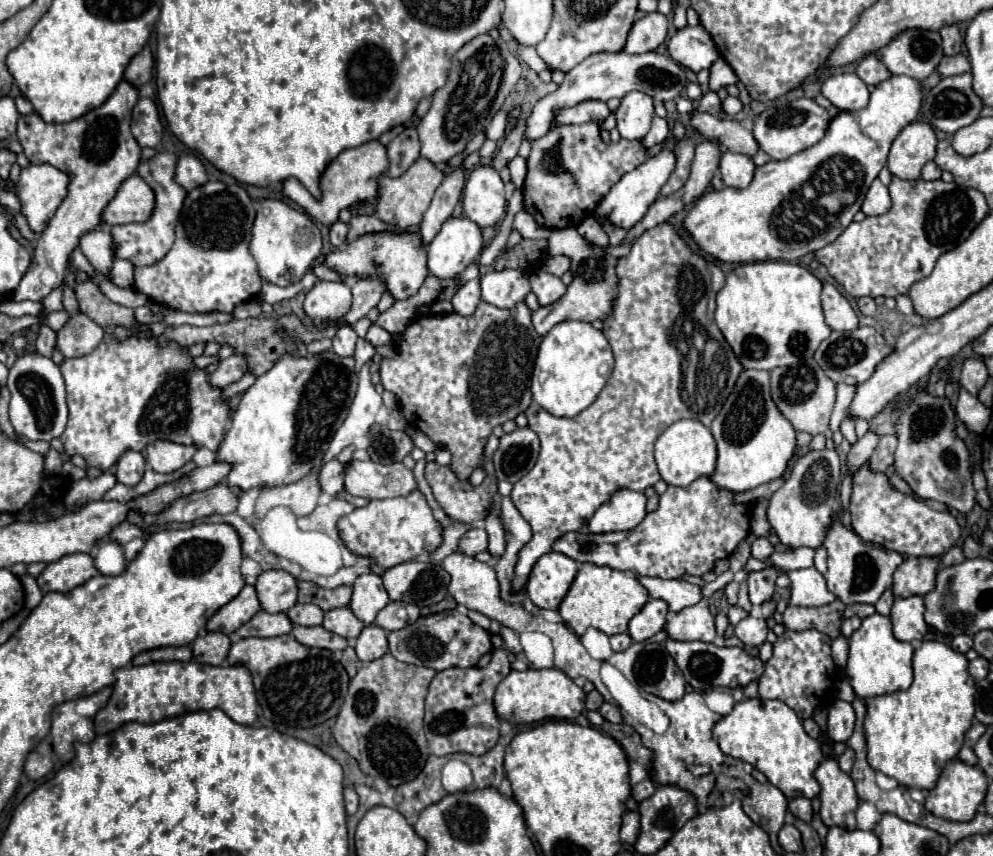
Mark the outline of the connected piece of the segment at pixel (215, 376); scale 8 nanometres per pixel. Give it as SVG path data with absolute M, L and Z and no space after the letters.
M229 356L225 360L219 362L219 368L209 376L211 384L213 386L219 386L219 388L225 388L237 380L241 380L241 376L247 372L245 368L245 356Z

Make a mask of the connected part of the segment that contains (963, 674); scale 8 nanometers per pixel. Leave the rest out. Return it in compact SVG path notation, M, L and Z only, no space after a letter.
M923 640L913 654L913 684L907 690L895 690L867 700L865 716L865 740L867 740L867 760L873 770L879 770L895 780L901 786L929 790L933 788L941 768L957 756L963 734L971 726L975 712L975 682L967 674L969 660L965 654L955 652L943 642Z

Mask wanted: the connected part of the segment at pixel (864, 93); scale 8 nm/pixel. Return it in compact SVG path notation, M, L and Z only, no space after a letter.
M853 72L833 74L821 84L821 94L839 110L861 110L869 102L867 84Z

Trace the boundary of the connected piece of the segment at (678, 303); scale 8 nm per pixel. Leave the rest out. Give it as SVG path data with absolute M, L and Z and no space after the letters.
M671 222L659 224L639 236L633 242L631 252L617 260L615 272L617 296L611 304L609 316L603 320L603 336L613 348L615 368L605 388L597 400L575 418L557 418L539 408L535 402L525 410L529 428L537 432L541 440L541 454L533 470L511 490L513 504L533 528L533 540L519 552L513 580L515 590L521 590L531 568L543 554L551 552L553 542L565 532L579 530L617 488L643 492L645 488L655 486L661 480L653 458L653 446L659 434L681 418L711 424L711 418L719 414L725 398L731 394L735 380L743 370L733 350L725 346L723 334L715 328L715 340L709 336L709 328L715 322L715 296L725 282L725 274L715 262L697 256L673 230Z

